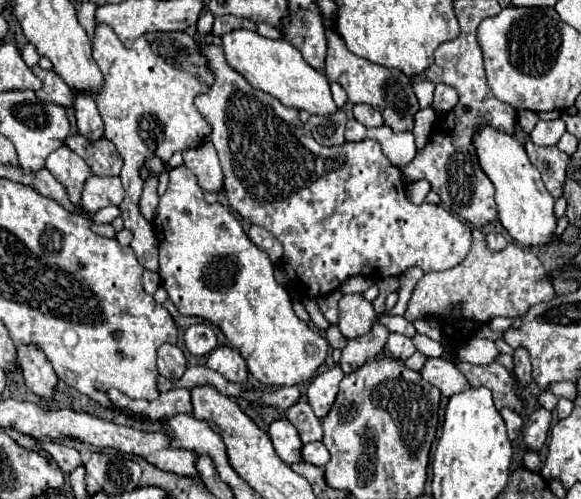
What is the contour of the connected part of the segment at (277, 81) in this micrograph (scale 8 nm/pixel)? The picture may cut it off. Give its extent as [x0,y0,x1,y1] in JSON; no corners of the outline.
[222,29,338,115]

